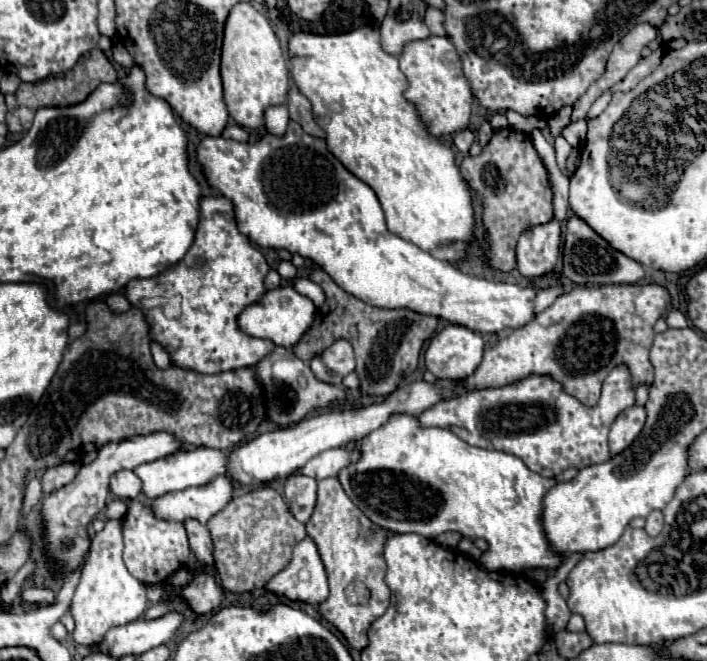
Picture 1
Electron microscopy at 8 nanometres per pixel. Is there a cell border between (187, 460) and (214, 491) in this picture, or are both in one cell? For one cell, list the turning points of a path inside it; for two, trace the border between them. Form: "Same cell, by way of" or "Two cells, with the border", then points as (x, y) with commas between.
Two cells, with the border (153, 500), (161, 498), (161, 496), (165, 496), (169, 492), (178, 492), (185, 490), (185, 488), (202, 486), (214, 480), (217, 476), (225, 475)

